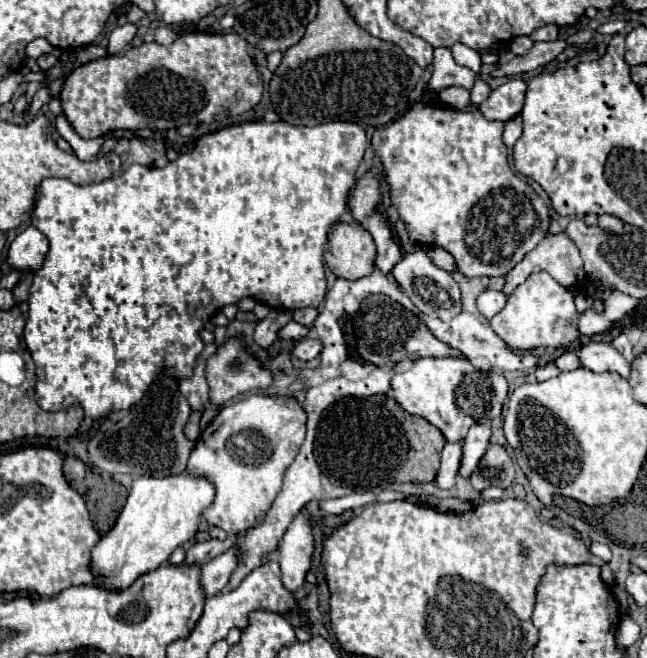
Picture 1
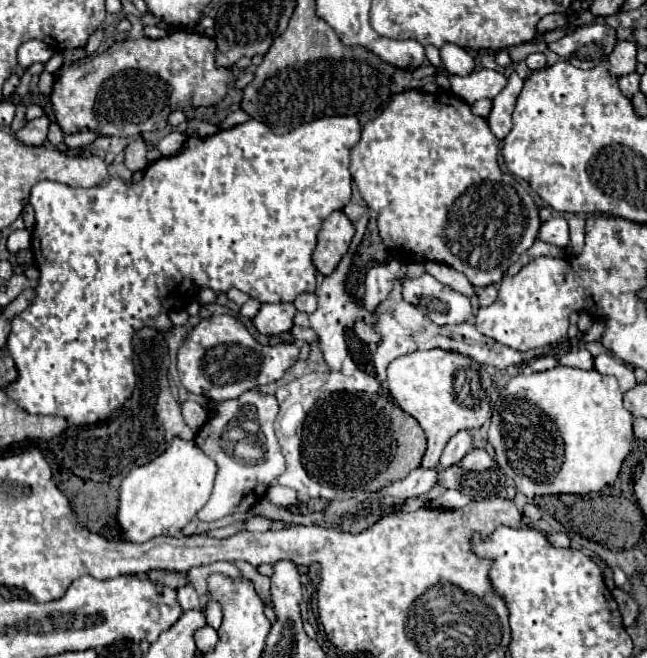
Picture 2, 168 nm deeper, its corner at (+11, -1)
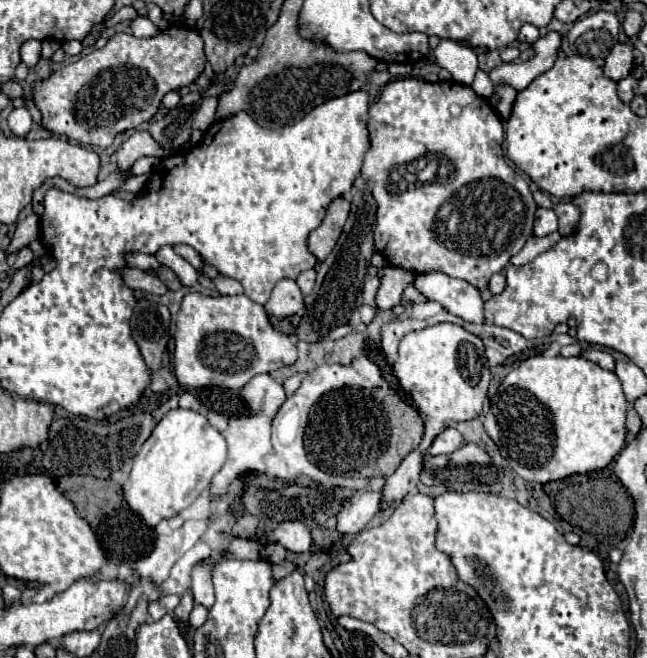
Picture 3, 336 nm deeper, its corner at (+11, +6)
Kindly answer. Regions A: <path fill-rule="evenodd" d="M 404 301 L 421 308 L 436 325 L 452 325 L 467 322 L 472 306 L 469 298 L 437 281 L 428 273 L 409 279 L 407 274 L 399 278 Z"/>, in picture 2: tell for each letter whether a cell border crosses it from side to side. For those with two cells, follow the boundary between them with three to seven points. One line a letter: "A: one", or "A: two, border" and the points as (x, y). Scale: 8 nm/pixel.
A: one

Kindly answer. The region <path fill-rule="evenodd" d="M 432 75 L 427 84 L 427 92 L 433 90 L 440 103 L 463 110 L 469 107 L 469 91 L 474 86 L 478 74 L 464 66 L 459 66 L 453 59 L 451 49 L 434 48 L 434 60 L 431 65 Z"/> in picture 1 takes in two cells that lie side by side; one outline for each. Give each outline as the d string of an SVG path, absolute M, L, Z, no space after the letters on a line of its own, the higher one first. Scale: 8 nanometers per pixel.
M445 47L434 48L434 60L431 65L432 75L427 84L427 92L433 90L433 95L449 86L466 88L468 91L474 86L478 74L464 66L459 66L453 59L451 49Z
M449 86L438 92L436 98L440 103L455 109L463 110L469 107L469 91L466 88Z

